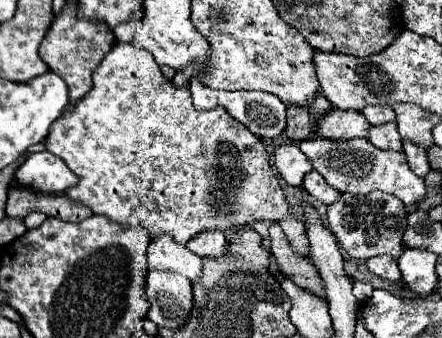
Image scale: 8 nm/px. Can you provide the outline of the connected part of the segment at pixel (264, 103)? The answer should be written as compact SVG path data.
M191 80L191 96L193 106L197 110L213 110L217 106L225 108L235 120L239 120L251 134L257 138L277 138L285 130L285 104L267 92L225 92L225 90L211 90L199 80Z

